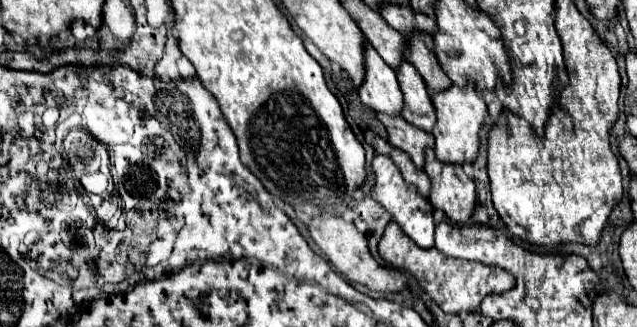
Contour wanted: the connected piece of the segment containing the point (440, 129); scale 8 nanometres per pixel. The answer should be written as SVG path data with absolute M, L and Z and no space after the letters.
M456 85L450 87L450 91L440 91L440 93L432 93L432 103L436 107L436 115L438 115L438 123L432 131L434 139L436 139L436 157L442 163L452 163L452 165L464 165L464 163L474 163L478 157L478 149L480 149L480 129L488 117L488 109L486 103L482 99L482 95L478 95L472 87L460 89Z

